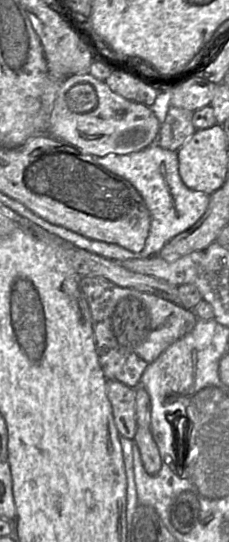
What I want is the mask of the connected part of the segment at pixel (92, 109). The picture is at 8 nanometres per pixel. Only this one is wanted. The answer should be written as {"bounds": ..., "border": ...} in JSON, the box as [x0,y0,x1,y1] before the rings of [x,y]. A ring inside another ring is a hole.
{"bounds":[49,74,161,157],"border":[[[75,74],[62,79],[49,119],[49,136],[67,142],[80,153],[94,157],[128,155],[155,143],[161,123],[150,107],[114,93],[105,81],[91,74]]]}

